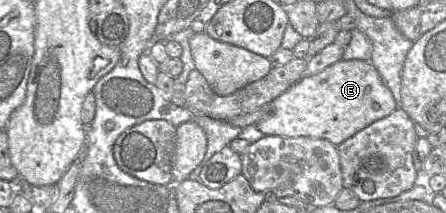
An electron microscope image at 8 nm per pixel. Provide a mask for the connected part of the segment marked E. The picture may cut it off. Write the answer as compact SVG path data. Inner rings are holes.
M340 60L317 74L303 76L276 97L268 104L268 114L256 124L256 127L265 135L326 139L337 147L373 122L388 116L397 108L392 92L384 84L370 61Z

